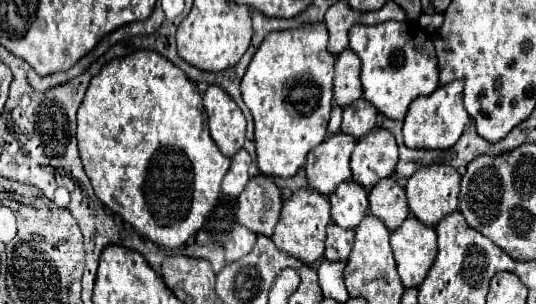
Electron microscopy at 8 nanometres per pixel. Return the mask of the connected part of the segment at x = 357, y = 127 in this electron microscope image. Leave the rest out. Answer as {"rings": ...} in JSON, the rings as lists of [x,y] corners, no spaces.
{"rings":[[[357,99],[355,103],[343,109],[341,131],[355,139],[365,137],[375,127],[375,123],[377,123],[377,109],[373,109],[373,105],[369,105],[369,101],[365,99]]]}

